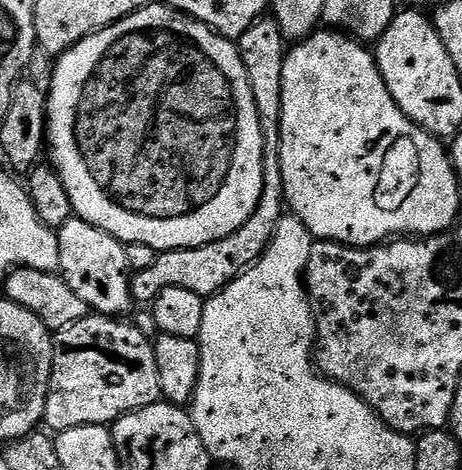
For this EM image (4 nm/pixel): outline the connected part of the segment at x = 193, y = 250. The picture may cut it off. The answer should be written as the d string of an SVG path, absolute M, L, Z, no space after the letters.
M273 17L258 19L245 33L237 40L237 46L241 53L241 61L245 65L245 73L249 73L249 89L253 89L253 105L257 105L257 117L261 121L261 137L263 138L263 192L259 198L259 204L254 213L229 237L221 241L213 241L209 245L200 247L182 247L172 251L160 251L156 254L153 265L149 269L141 269L131 275L131 298L136 304L150 305L155 298L165 289L189 289L193 293L204 297L217 294L225 290L234 279L247 271L265 253L281 217L285 213L285 200L283 198L283 174L281 173L281 69L285 69L285 57L289 50L288 40L283 38L281 29Z

